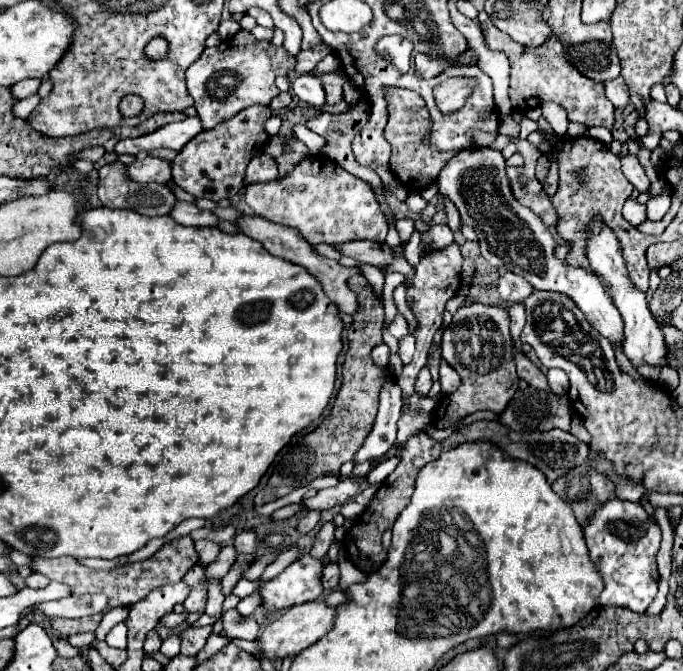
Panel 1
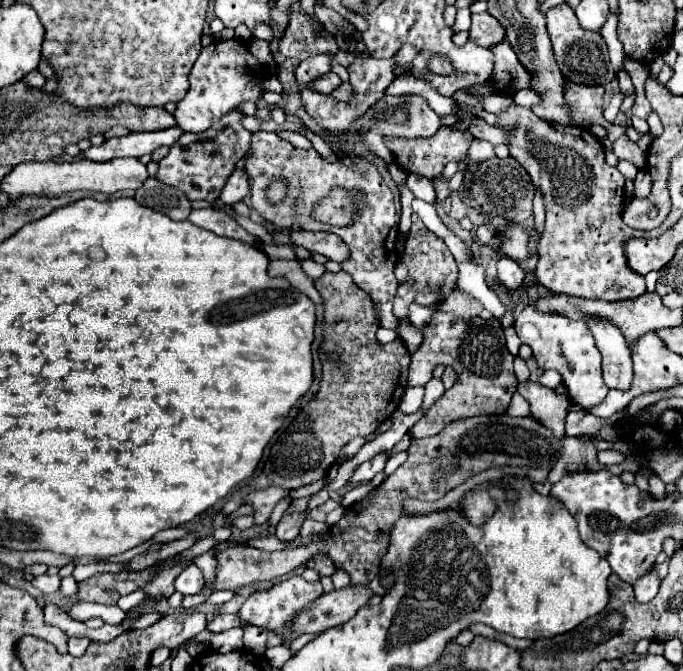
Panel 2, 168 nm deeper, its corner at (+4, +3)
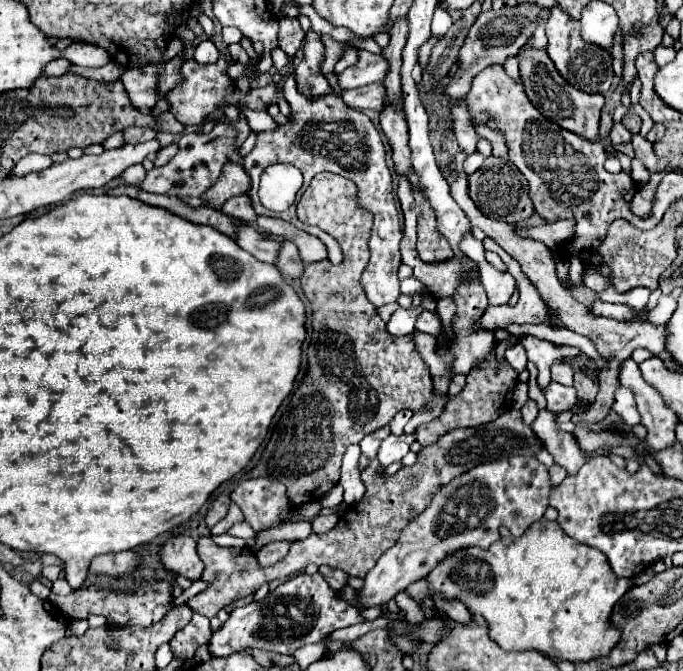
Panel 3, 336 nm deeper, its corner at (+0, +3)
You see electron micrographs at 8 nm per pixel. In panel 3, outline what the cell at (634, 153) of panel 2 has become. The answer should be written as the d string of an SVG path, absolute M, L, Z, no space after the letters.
M622 123L614 125L612 127L612 133L610 133L610 139L614 145L622 145L622 143L630 143L632 141L632 133L628 129L624 129Z

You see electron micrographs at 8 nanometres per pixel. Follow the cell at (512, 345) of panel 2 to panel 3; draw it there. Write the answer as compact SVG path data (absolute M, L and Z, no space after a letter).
M516 343L514 347L506 349L506 361L520 373L526 369L526 349L522 347L522 343Z

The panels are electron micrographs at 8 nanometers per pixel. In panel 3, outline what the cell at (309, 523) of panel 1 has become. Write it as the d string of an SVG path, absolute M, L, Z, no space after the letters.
M272 541L272 543L264 545L264 547L256 553L258 563L260 563L262 567L268 567L268 565L278 563L280 559L286 557L286 553L288 553L288 549L290 549L290 543L292 543L292 541Z

